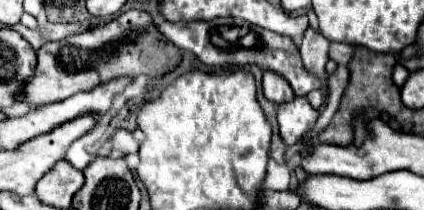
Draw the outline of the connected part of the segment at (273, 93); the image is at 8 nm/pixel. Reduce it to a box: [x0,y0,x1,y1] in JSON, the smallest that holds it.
[263,70,293,104]

